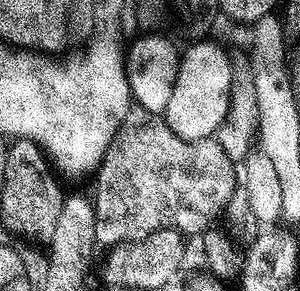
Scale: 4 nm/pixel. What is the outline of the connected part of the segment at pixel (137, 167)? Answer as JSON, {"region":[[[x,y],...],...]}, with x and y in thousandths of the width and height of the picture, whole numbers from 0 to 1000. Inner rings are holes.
{"region":[[[543,419],[523,426],[440,426],[403,436],[367,488],[333,574],[313,595],[320,615],[323,759],[390,770],[400,784],[470,784],[490,804],[523,790],[577,784],[583,797],[677,801],[697,780],[707,742],[737,739],[770,670],[793,649],[793,612],[773,584],[777,553],[760,546],[717,478],[610,481],[593,474]]]}

